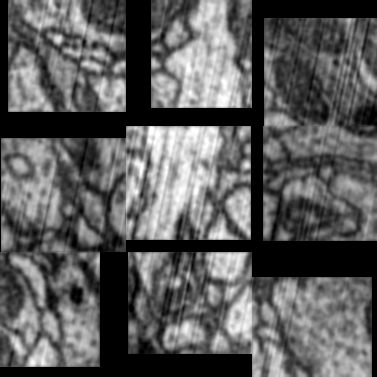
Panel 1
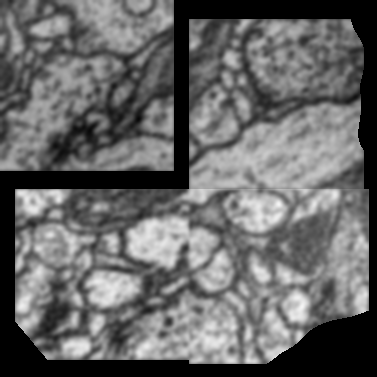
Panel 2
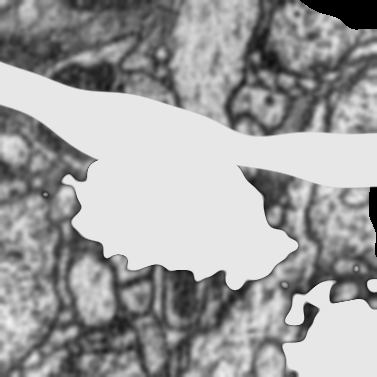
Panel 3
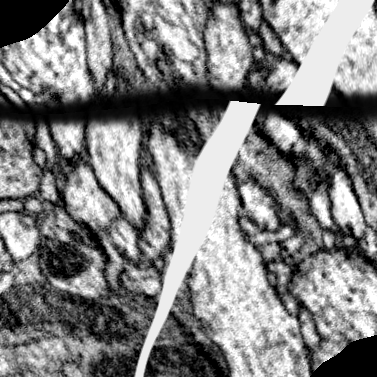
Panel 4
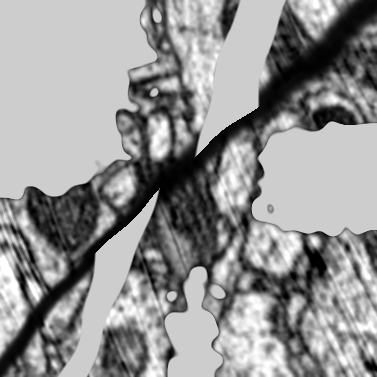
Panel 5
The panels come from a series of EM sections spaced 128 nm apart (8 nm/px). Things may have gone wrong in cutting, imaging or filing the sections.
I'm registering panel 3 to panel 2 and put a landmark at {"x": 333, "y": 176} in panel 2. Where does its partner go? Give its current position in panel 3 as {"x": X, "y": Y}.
{"x": 181, "y": 4}

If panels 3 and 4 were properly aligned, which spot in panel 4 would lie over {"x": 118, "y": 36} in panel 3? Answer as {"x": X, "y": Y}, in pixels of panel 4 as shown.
{"x": 140, "y": 314}

